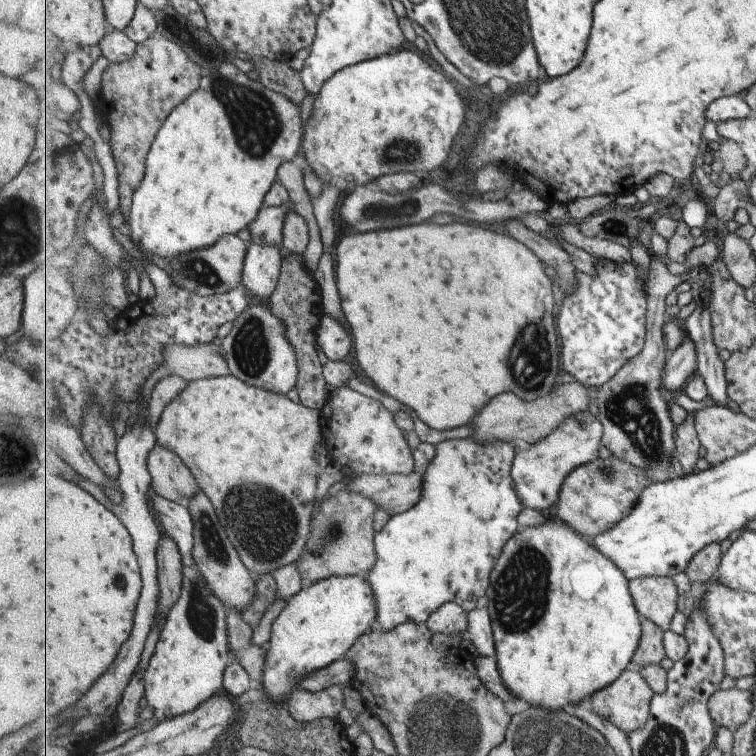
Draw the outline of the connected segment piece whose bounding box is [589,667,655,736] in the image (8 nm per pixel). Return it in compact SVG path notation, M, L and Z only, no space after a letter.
M630 667L611 686L595 692L589 701L599 716L611 720L627 736L631 736L635 730L641 730L647 726L651 714L651 701L654 696L654 688L651 688L649 681L642 675L640 669Z

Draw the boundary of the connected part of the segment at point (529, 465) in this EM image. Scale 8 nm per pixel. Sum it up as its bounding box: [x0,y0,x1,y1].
[511,411,603,513]

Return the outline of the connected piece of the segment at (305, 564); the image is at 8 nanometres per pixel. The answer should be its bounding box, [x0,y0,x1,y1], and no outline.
[296,491,377,583]

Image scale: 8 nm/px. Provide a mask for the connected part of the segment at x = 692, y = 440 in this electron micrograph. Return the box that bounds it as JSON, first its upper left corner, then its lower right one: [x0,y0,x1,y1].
[675,409,702,475]

